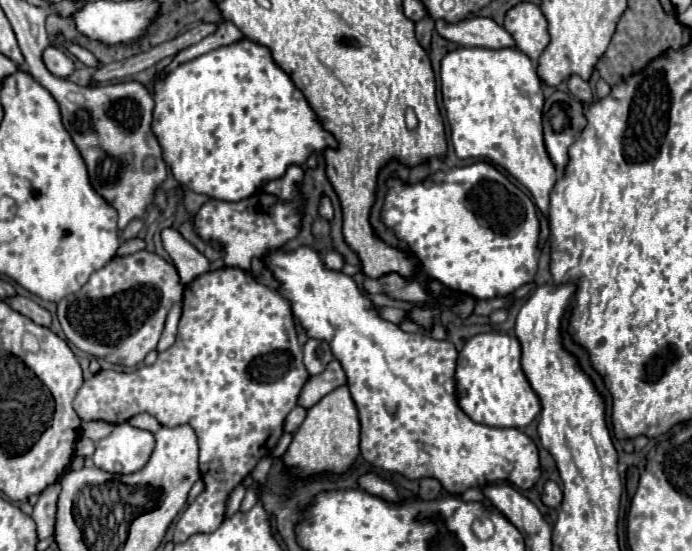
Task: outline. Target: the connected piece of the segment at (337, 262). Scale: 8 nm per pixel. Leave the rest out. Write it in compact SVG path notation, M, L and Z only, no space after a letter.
M330 250L326 256L324 256L324 264L330 268L330 270L340 270L344 266L344 256L336 250Z

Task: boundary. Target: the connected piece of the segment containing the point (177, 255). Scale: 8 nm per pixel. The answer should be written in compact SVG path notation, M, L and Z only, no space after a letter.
M174 228L162 230L162 244L172 258L182 284L188 284L196 276L208 272L210 262L188 240L184 240L182 234L178 234Z

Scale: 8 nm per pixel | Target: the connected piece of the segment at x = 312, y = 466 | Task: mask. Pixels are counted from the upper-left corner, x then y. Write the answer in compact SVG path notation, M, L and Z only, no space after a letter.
M346 386L336 388L328 396L324 396L316 406L312 406L306 414L306 420L296 430L294 440L284 456L284 462L292 468L292 474L310 476L322 470L344 472L352 466L356 456L360 454L360 422L354 400Z

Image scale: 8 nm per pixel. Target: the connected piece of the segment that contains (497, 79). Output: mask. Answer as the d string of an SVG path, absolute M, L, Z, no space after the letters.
M458 48L454 52L448 52L442 60L442 102L446 108L446 116L450 124L450 140L456 156L462 160L482 158L482 160L490 160L496 166L502 166L520 184L524 184L530 190L534 204L542 212L542 216L548 216L550 192L558 180L558 170L552 164L542 138L544 96L532 60L518 48L502 48L502 50Z

